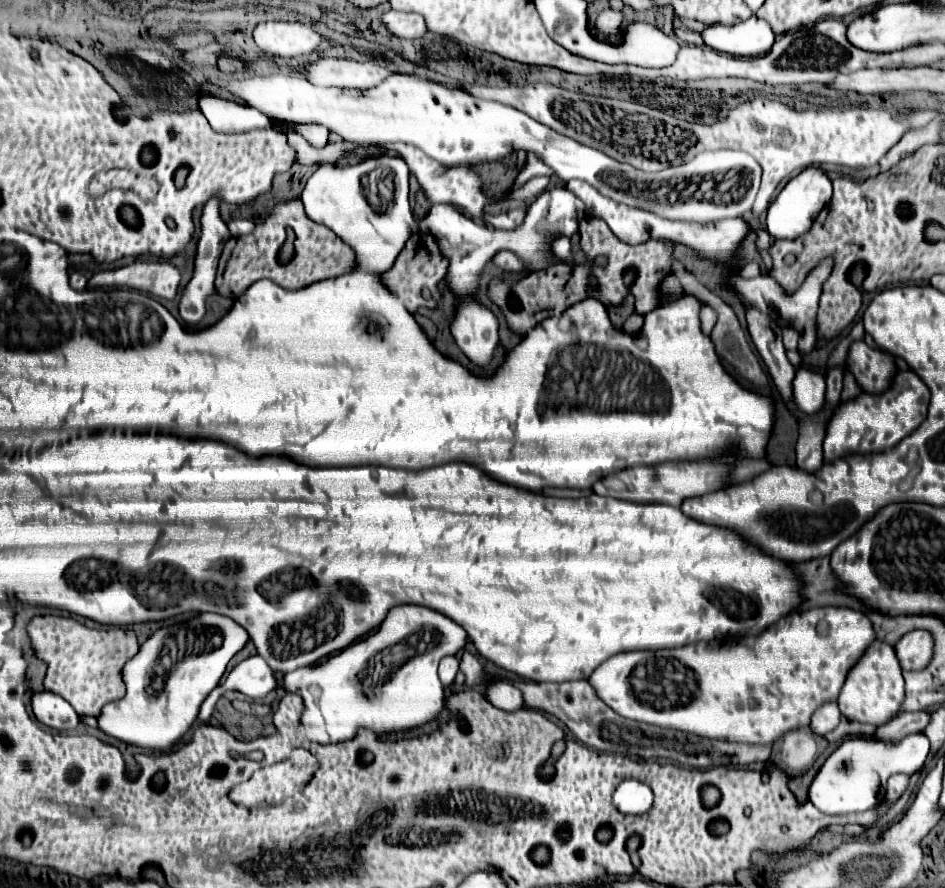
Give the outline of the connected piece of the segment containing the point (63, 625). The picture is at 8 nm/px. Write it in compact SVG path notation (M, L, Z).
M52 614L34 616L26 630L36 650L36 658L48 664L44 688L68 700L78 714L98 716L104 704L120 700L126 694L122 668L140 650L138 638L120 640L118 634L112 634L104 628L88 628L72 616L64 618Z

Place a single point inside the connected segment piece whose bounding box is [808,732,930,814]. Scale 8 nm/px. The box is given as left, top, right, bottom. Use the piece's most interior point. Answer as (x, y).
(853, 779)

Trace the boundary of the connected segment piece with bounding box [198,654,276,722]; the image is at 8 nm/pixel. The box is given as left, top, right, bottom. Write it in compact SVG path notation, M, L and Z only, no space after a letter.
M250 656L246 660L242 660L240 664L236 664L232 668L232 672L228 674L226 682L218 688L214 688L210 692L210 696L204 700L198 718L200 720L208 720L210 714L214 712L214 704L220 698L222 692L226 690L238 690L250 698L264 698L270 690L276 688L276 680L274 680L274 672L270 670L270 666L266 664L266 660L262 656Z

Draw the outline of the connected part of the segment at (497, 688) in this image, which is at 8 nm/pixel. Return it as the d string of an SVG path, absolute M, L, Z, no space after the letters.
M506 680L492 682L486 690L486 700L490 700L494 706L502 710L518 710L522 708L522 694L516 690L513 684Z

